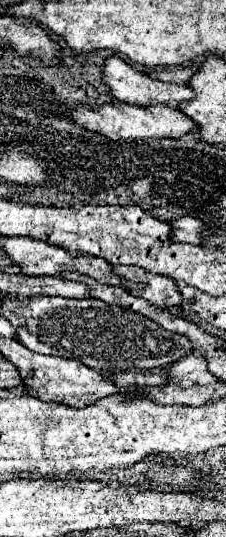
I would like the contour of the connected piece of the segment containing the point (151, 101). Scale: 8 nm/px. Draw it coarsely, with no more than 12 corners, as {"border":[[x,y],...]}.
{"border":[[121,57],[105,61],[103,79],[131,105],[179,107],[189,85],[149,79]]}

